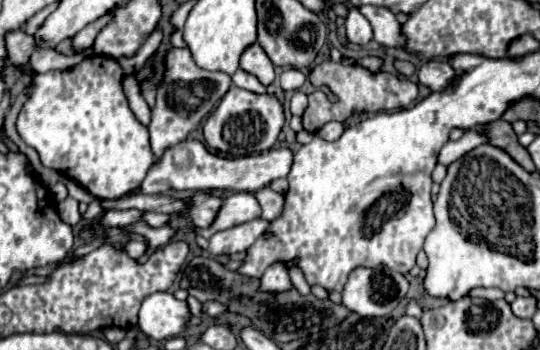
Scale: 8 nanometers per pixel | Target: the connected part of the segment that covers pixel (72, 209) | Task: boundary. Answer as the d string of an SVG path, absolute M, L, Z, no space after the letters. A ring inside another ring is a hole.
M66 197L60 205L58 205L58 215L64 223L68 223L70 227L76 227L82 219L80 211L78 211L78 201L72 199L72 197Z

